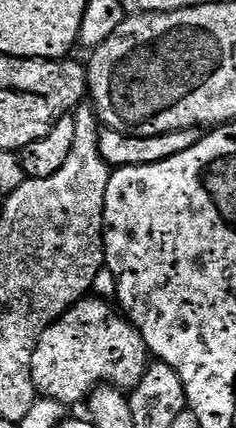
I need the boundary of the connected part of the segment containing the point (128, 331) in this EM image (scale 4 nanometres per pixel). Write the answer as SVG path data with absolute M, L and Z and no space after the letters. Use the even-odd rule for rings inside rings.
M86 296L70 306L63 317L56 318L47 328L47 332L39 336L37 347L31 356L31 376L40 397L50 398L66 408L72 408L76 402L84 403L102 383L115 386L122 392L133 391L143 378L143 372L150 361L151 355L145 347L143 336L120 309L112 301L100 296Z

